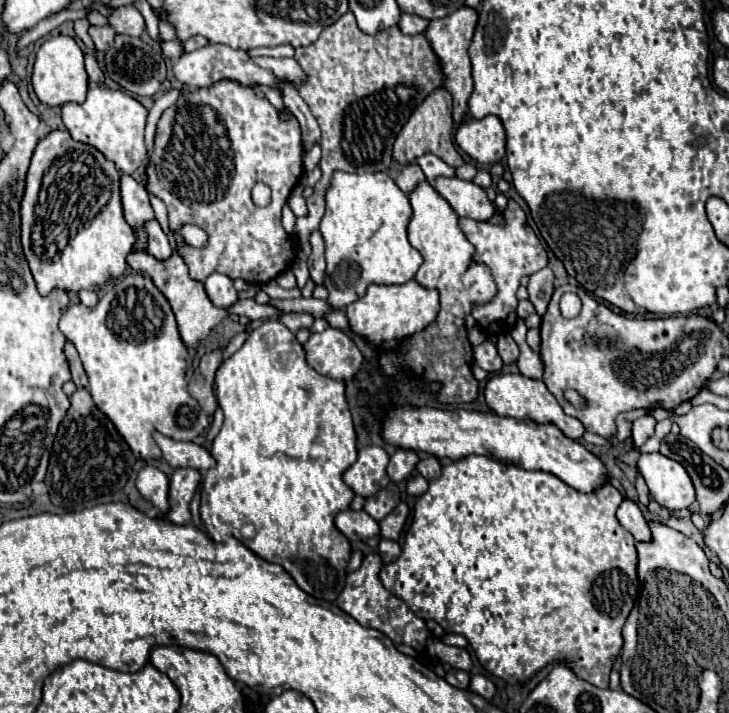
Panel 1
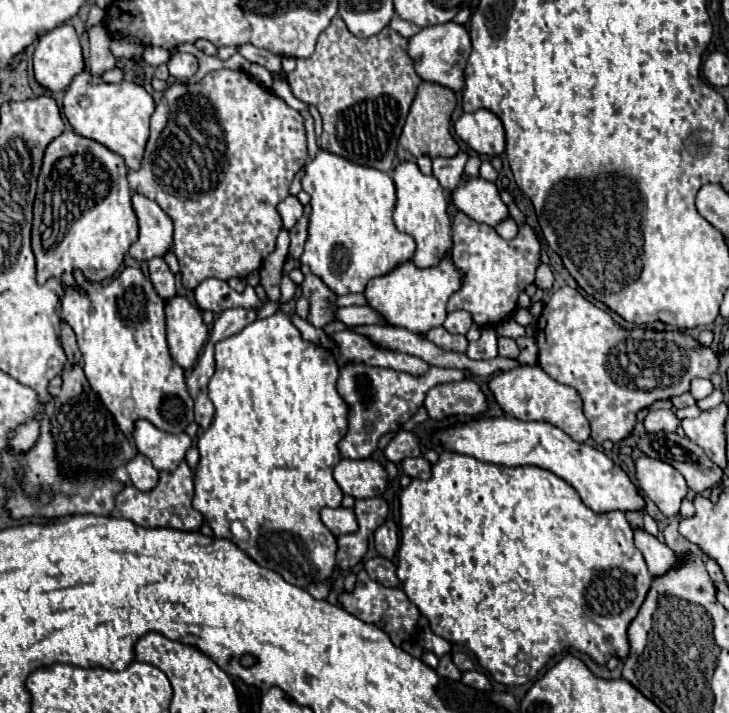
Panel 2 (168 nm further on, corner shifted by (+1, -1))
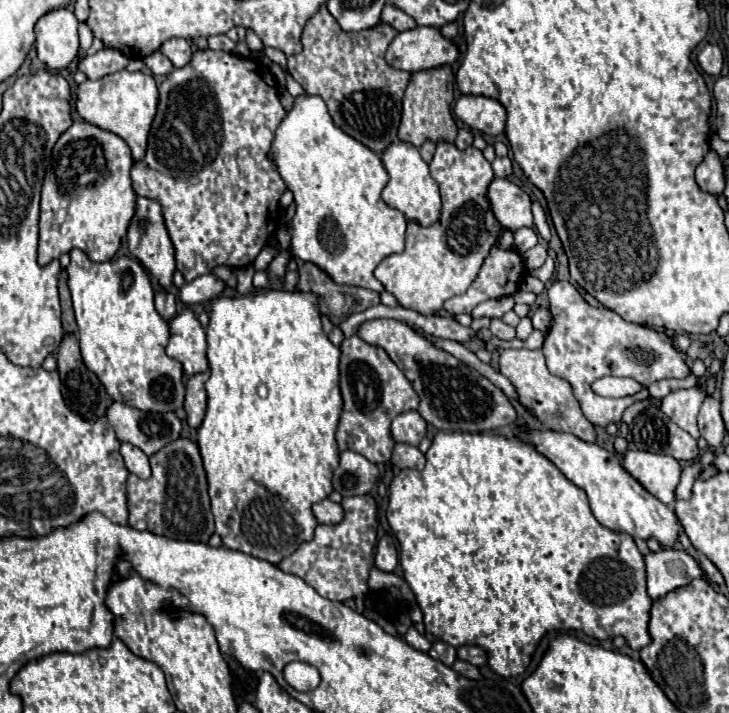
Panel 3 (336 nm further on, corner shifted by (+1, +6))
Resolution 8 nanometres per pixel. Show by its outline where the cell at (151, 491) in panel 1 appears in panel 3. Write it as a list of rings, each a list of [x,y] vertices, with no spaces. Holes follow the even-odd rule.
[[[122,443],[120,455],[122,455],[122,459],[126,463],[126,469],[130,473],[138,475],[140,479],[148,479],[150,477],[150,463],[148,463],[148,455],[144,455],[144,451],[134,447],[132,443]]]

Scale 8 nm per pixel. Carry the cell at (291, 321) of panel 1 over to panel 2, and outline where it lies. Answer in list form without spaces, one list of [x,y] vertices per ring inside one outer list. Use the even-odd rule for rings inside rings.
[[[304,266],[304,282],[302,282],[302,294],[310,300],[310,314],[308,314],[308,322],[316,328],[322,328],[324,324],[334,320],[334,298],[336,294],[316,276],[308,270],[308,266]]]

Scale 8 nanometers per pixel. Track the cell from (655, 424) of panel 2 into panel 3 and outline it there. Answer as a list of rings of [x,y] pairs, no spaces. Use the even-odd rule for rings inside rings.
[[[698,383],[690,389],[678,389],[678,391],[672,391],[670,395],[666,395],[662,399],[660,409],[678,427],[688,431],[694,439],[698,439],[700,433],[698,433],[698,425],[696,425],[696,415],[698,415],[698,409],[706,397],[708,397],[708,393],[706,393],[704,385]]]

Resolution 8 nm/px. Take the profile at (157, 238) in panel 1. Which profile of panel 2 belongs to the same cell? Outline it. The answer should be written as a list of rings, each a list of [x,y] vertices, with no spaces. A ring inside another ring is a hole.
[[[152,258],[152,262],[148,262],[150,268],[150,280],[156,288],[156,292],[166,300],[170,296],[176,294],[174,288],[174,274],[170,272],[170,266],[166,264],[164,258]]]

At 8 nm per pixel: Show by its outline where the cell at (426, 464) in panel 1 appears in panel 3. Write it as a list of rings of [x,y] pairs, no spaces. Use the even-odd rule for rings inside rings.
[[[396,443],[392,449],[392,463],[400,469],[424,469],[424,455],[418,447],[412,447],[408,443]]]

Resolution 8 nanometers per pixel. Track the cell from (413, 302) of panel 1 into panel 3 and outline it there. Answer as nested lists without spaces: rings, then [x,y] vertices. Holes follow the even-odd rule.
[[[440,141],[436,145],[436,153],[430,163],[430,175],[438,183],[440,193],[442,193],[440,219],[432,223],[430,227],[422,227],[420,223],[410,219],[408,229],[406,229],[406,251],[400,255],[386,257],[374,271],[376,279],[384,285],[388,293],[392,293],[400,301],[402,307],[414,309],[424,315],[432,315],[440,311],[444,301],[448,301],[454,295],[464,293],[472,285],[484,259],[488,257],[488,251],[500,241],[500,229],[502,229],[488,201],[488,183],[494,179],[494,171],[490,163],[484,159],[480,149],[466,147],[464,151],[460,151],[456,149],[454,143]]]

